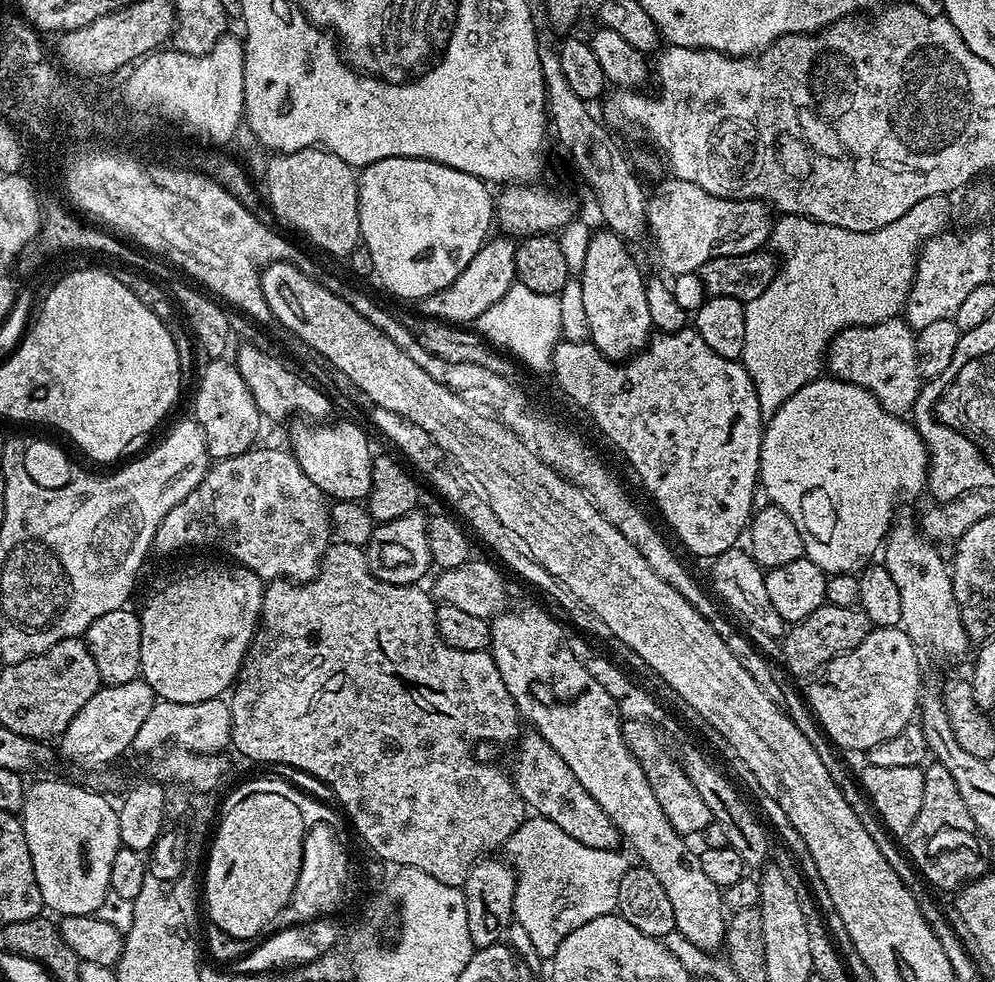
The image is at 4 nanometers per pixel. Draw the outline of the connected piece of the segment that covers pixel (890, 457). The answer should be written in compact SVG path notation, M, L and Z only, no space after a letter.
M817 378L812 380L802 390L795 392L772 416L767 417L764 430L764 441L760 447L760 475L759 483L762 485L762 492L769 496L771 503L775 507L782 509L798 526L798 534L802 534L804 543L804 556L814 566L818 566L825 574L835 574L837 572L859 573L873 559L872 556L881 551L882 541L887 537L889 528L894 523L897 515L896 499L900 492L909 492L916 496L920 491L924 492L929 483L929 455L928 447L922 442L922 438L917 434L916 429L907 419L895 416L886 411L860 384L852 384L849 380L838 380L835 378Z

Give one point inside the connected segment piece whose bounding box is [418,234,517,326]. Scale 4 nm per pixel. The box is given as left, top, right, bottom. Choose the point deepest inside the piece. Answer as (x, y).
(492, 271)

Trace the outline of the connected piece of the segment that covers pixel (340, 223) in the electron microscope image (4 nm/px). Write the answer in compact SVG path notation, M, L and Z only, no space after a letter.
M303 148L297 152L285 152L271 157L276 164L276 200L270 205L270 211L288 228L301 232L310 243L332 256L347 258L361 243L360 239L360 203L358 202L357 169L342 162L333 152L325 148Z

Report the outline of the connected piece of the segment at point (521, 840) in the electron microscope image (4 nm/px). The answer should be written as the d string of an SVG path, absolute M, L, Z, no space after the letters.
M541 819L540 824L528 828L527 823L520 824L514 834L502 845L505 857L511 860L516 874L514 890L514 906L512 915L519 924L524 936L528 935L530 948L543 958L555 956L560 943L578 926L586 926L586 922L594 922L594 918L613 915L617 911L618 886L622 886L622 878L628 872L630 861L623 856L623 851L607 848L598 851L594 846L582 846L578 838L570 838L562 826L554 826L554 822Z

